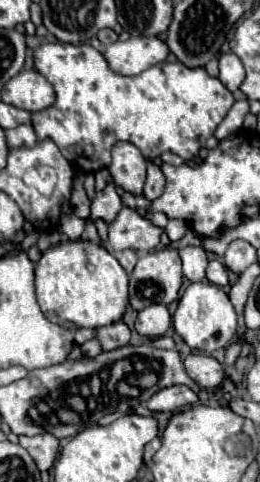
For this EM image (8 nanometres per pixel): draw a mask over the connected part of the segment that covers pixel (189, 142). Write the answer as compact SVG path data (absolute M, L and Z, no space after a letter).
M69 43L39 45L33 59L35 69L57 93L53 107L33 113L33 129L39 139L53 139L63 157L83 171L91 171L89 163L109 165L107 151L117 141L131 141L149 161L163 151L191 161L235 101L223 83L209 77L203 67L187 69L181 63L165 61L135 77L123 77L113 73L105 57L91 45Z

